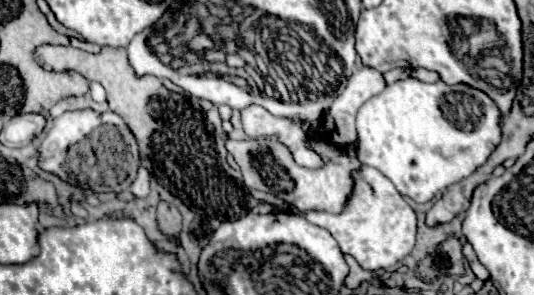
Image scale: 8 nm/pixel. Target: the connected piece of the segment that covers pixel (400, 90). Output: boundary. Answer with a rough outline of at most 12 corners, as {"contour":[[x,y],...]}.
{"contour":[[388,84],[358,112],[358,160],[424,204],[500,140],[468,84]]}

